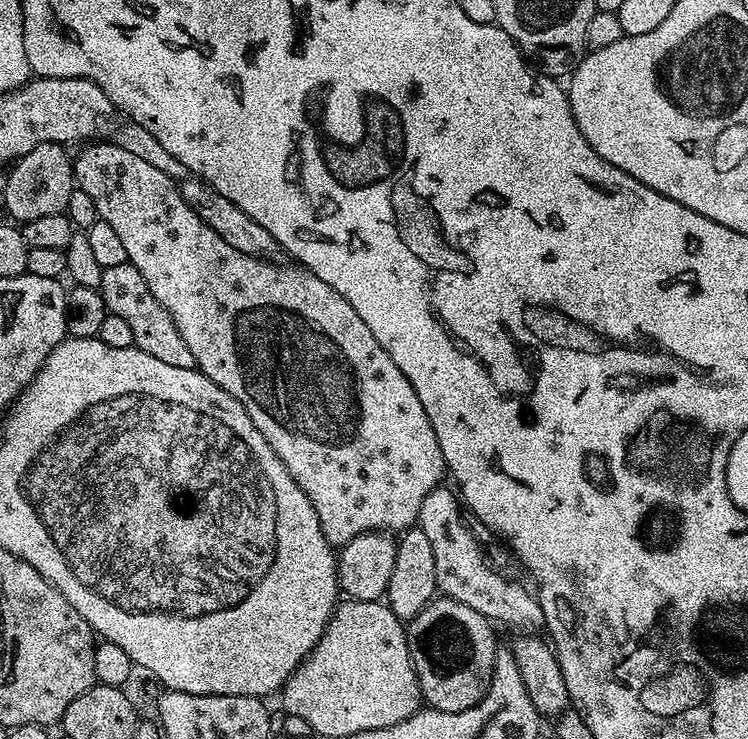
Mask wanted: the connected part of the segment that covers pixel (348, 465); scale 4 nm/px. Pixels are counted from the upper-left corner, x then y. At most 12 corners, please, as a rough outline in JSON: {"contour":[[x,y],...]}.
{"contour":[[92,142],[75,187],[324,537],[445,479],[414,386],[303,266]]}

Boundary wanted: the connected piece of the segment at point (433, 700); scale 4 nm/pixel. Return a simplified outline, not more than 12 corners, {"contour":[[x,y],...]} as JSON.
{"contour":[[437,595],[407,621],[427,707],[482,702],[493,621]]}

